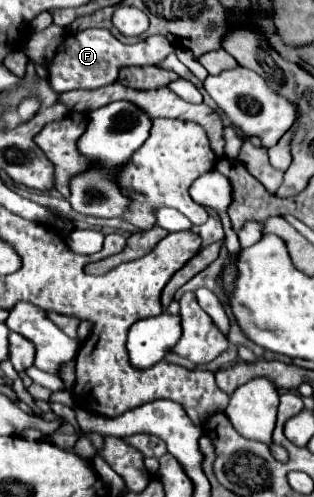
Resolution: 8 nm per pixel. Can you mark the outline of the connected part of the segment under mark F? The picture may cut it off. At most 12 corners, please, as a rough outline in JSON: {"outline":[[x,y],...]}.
{"outline":[[107,29],[71,33],[49,67],[53,91],[99,89],[127,65],[175,47],[153,35],[123,45]]}

